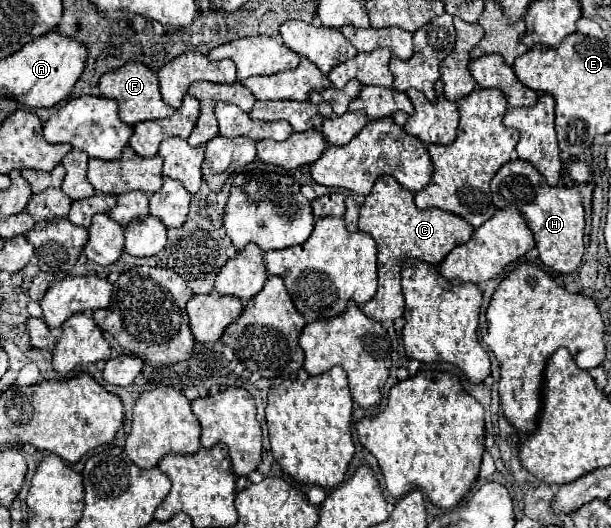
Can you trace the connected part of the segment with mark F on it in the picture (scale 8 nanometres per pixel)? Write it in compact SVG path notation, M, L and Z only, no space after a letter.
M129 61L123 67L101 75L99 89L101 89L103 97L111 97L111 99L117 101L119 117L127 125L135 125L139 121L147 121L147 119L163 119L163 117L169 117L169 115L175 113L175 109L165 105L163 99L161 99L159 85L157 85L157 75L147 65L137 63L137 61Z

